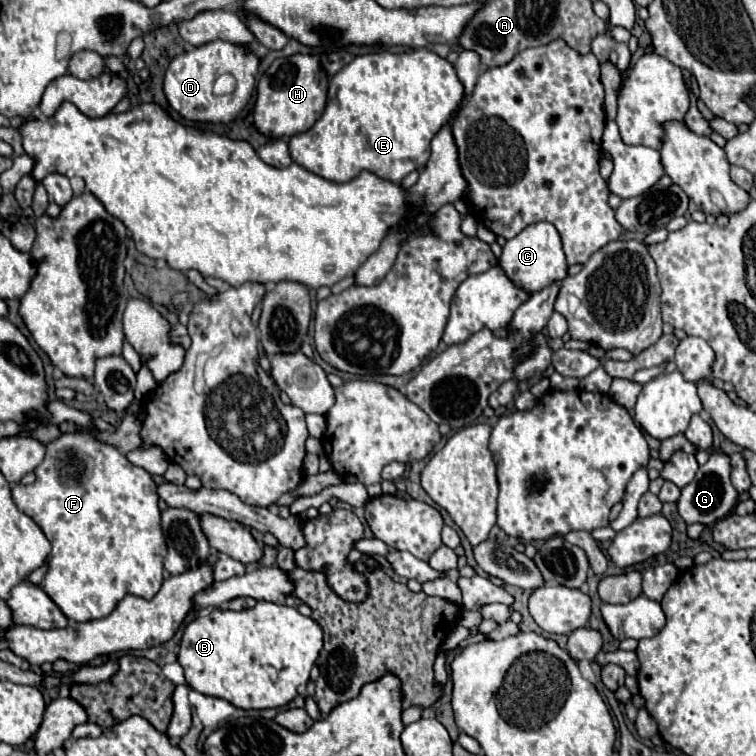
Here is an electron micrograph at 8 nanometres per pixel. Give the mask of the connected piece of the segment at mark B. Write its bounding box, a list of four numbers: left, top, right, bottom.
[177,601,323,709]

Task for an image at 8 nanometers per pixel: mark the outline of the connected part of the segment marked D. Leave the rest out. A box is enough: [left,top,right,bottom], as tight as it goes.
[163,41,259,123]

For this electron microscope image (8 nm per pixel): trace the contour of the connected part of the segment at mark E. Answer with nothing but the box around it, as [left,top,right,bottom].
[289,49,461,183]

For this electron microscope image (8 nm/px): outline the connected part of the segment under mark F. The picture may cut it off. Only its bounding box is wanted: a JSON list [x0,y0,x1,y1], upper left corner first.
[13,431,167,621]

